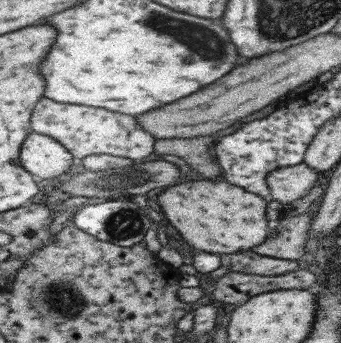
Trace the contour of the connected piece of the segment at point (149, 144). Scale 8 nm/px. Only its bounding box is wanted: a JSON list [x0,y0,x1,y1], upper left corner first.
[33,98,158,162]

